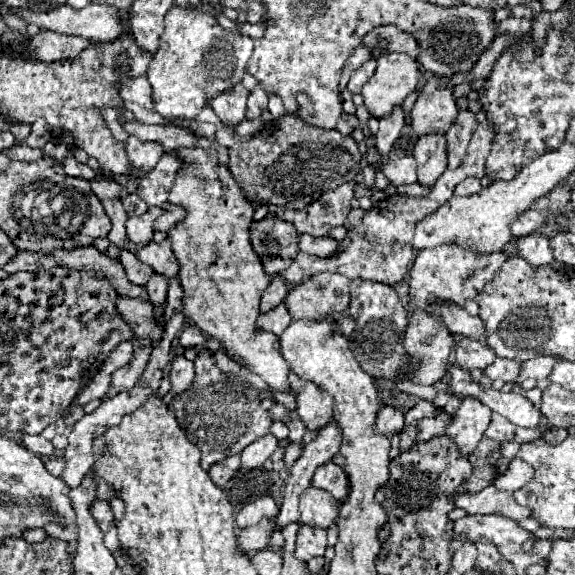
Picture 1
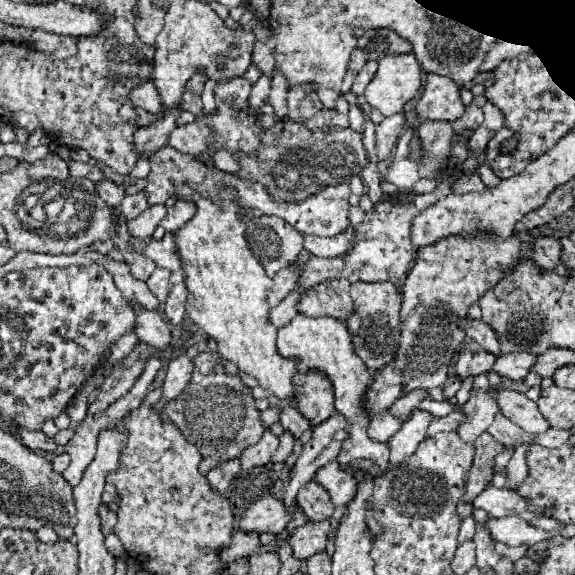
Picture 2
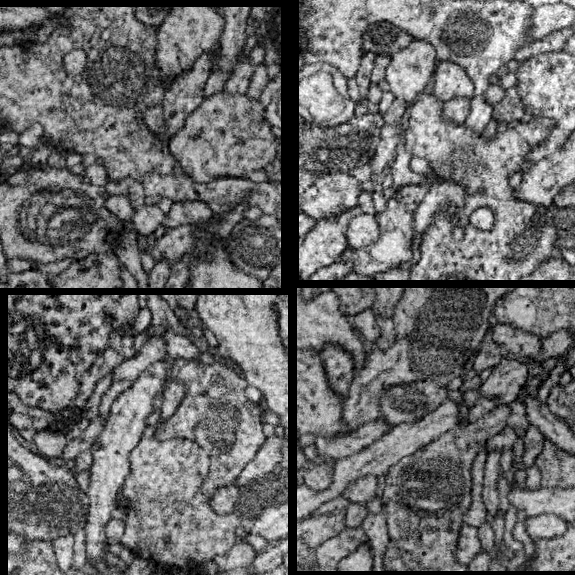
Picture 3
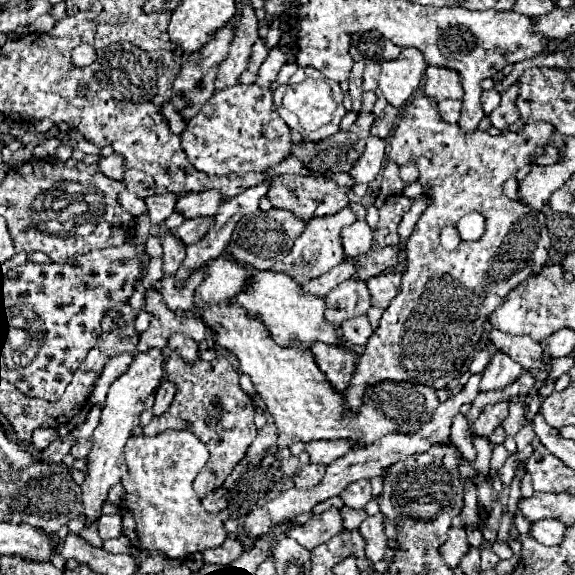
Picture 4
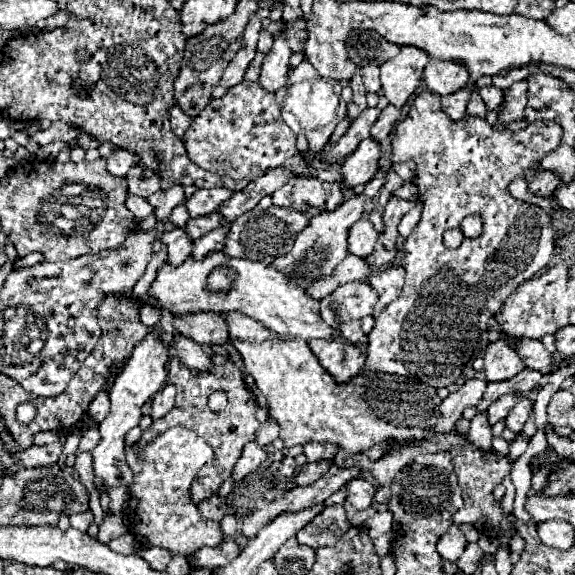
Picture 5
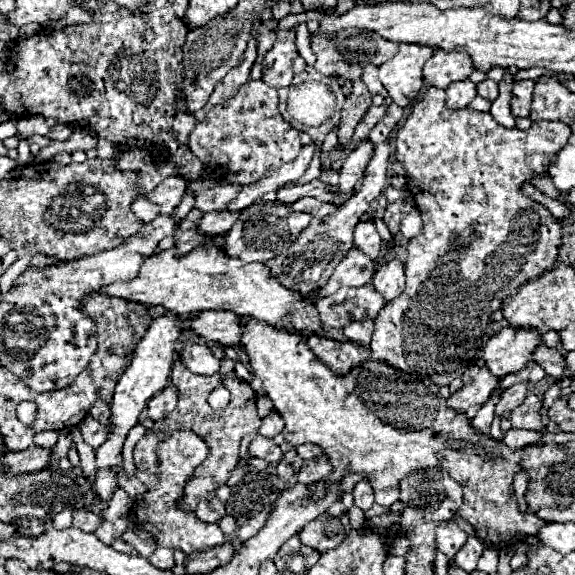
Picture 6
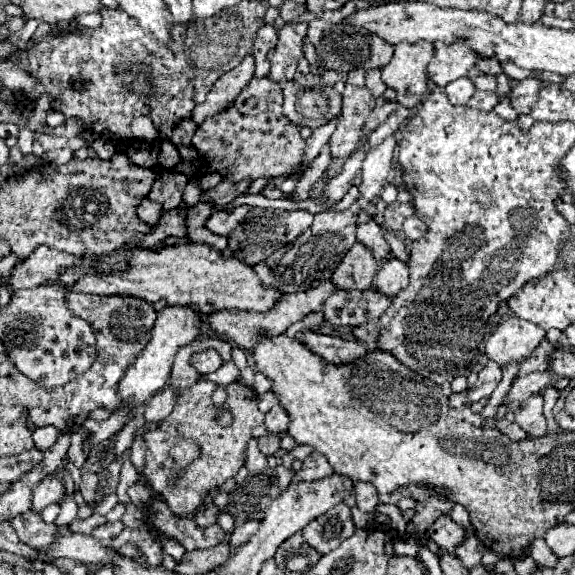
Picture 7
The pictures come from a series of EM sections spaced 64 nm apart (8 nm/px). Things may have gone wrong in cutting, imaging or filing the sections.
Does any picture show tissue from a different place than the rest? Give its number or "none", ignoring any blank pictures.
none

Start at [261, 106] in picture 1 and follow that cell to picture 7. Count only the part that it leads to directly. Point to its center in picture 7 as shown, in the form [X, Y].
[291, 38]

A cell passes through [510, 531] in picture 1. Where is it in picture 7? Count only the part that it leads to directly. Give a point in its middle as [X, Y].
[565, 540]

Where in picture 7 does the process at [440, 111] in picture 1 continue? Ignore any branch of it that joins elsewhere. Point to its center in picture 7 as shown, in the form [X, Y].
[452, 62]

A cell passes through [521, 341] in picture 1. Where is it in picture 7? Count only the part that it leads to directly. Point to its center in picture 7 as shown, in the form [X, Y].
[556, 301]

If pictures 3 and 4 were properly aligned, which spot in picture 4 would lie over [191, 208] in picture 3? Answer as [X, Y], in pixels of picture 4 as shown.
[198, 201]

